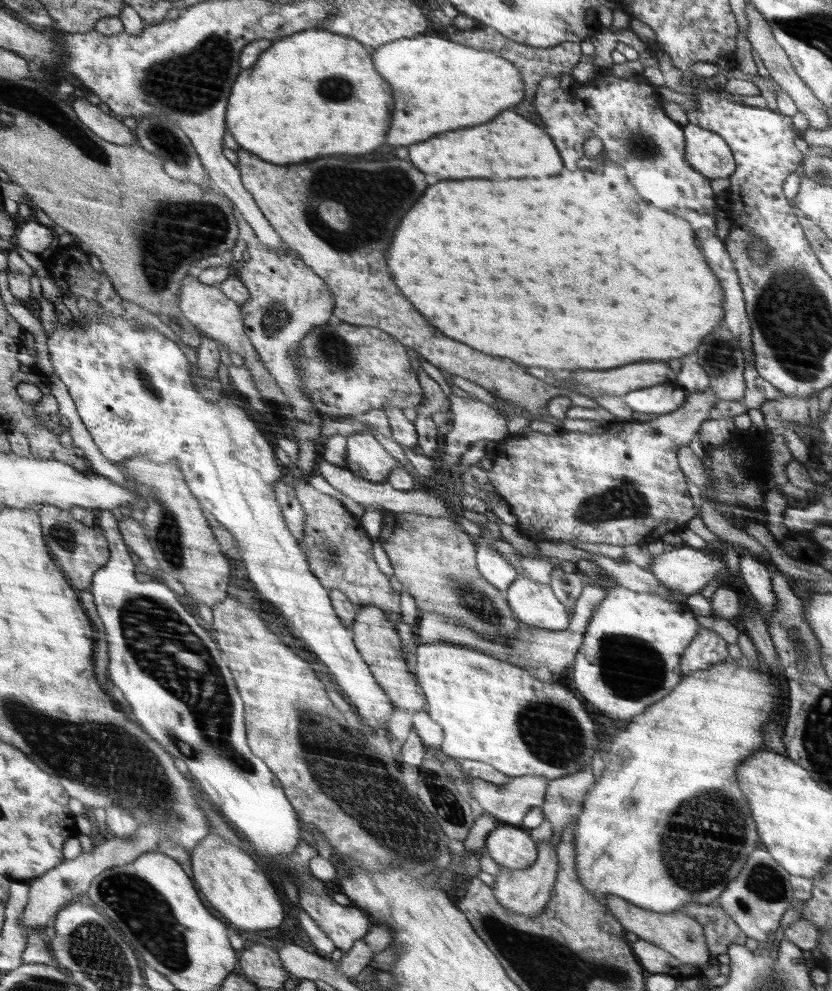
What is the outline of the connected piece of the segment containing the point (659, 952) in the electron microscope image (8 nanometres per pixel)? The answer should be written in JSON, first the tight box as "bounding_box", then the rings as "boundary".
{"bounding_box":[631,938,685,975],"boundary":[[[633,938],[631,946],[634,947],[634,954],[641,959],[642,966],[645,966],[652,975],[662,973],[669,975],[669,970],[685,967],[683,962],[680,962],[666,949],[655,946],[646,940]]]}

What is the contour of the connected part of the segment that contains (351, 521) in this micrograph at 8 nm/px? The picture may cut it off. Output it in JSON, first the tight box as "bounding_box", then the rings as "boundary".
{"bounding_box":[291,478,400,621],"boundary":[[[291,478],[291,484],[303,509],[306,510],[305,538],[300,542],[301,548],[308,556],[309,566],[322,582],[326,590],[341,590],[349,602],[358,608],[378,606],[390,621],[400,618],[400,596],[390,586],[388,576],[378,570],[372,558],[372,542],[360,521],[340,504],[337,499],[320,493],[304,481]]]}

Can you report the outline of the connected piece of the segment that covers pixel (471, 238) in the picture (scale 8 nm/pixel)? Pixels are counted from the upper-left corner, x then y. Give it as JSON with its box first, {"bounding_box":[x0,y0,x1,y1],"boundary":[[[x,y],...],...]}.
{"bounding_box":[385,163,724,370],"boundary":[[[618,163],[606,166],[604,172],[592,172],[592,170],[576,170],[576,172],[570,172],[570,170],[562,170],[562,174],[550,176],[550,178],[516,180],[516,186],[512,184],[512,178],[510,176],[506,176],[506,178],[500,178],[500,176],[498,178],[460,178],[460,180],[444,180],[438,174],[436,176],[438,177],[438,182],[434,186],[430,186],[430,190],[426,190],[426,194],[422,196],[422,202],[418,202],[418,206],[414,206],[414,210],[410,210],[410,214],[406,214],[406,218],[402,218],[402,222],[400,222],[400,226],[396,230],[396,236],[392,238],[392,246],[385,252],[385,261],[390,262],[390,270],[394,270],[393,281],[398,282],[398,286],[402,286],[401,292],[406,294],[406,298],[410,298],[409,301],[413,303],[414,308],[430,325],[437,327],[438,331],[449,336],[449,338],[465,343],[468,347],[473,347],[484,354],[512,358],[512,360],[516,360],[516,362],[520,362],[524,366],[540,366],[540,368],[548,368],[548,370],[560,370],[560,368],[562,370],[578,370],[578,368],[584,368],[584,370],[608,370],[608,368],[618,368],[618,366],[624,366],[624,364],[630,364],[630,362],[640,362],[640,360],[682,358],[688,352],[696,350],[696,346],[702,342],[702,338],[706,334],[710,334],[714,330],[714,326],[724,316],[724,312],[722,312],[722,300],[724,300],[722,288],[720,288],[716,276],[710,272],[708,264],[704,262],[704,256],[702,256],[700,248],[694,242],[694,230],[692,230],[692,226],[686,220],[682,220],[682,218],[678,218],[674,214],[668,214],[666,210],[654,208],[646,200],[642,200],[638,196],[638,192],[634,190],[634,186],[628,182],[624,168],[618,166]]]}

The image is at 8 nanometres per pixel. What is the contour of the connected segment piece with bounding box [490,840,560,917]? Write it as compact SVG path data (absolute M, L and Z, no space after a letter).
M550 840L541 842L536 847L537 858L534 861L534 866L530 866L525 870L513 870L499 866L499 874L495 877L494 887L490 886L490 888L502 906L528 917L536 916L545 909L553 896L552 890L556 888L557 870L560 868L555 848L556 845L551 845Z

